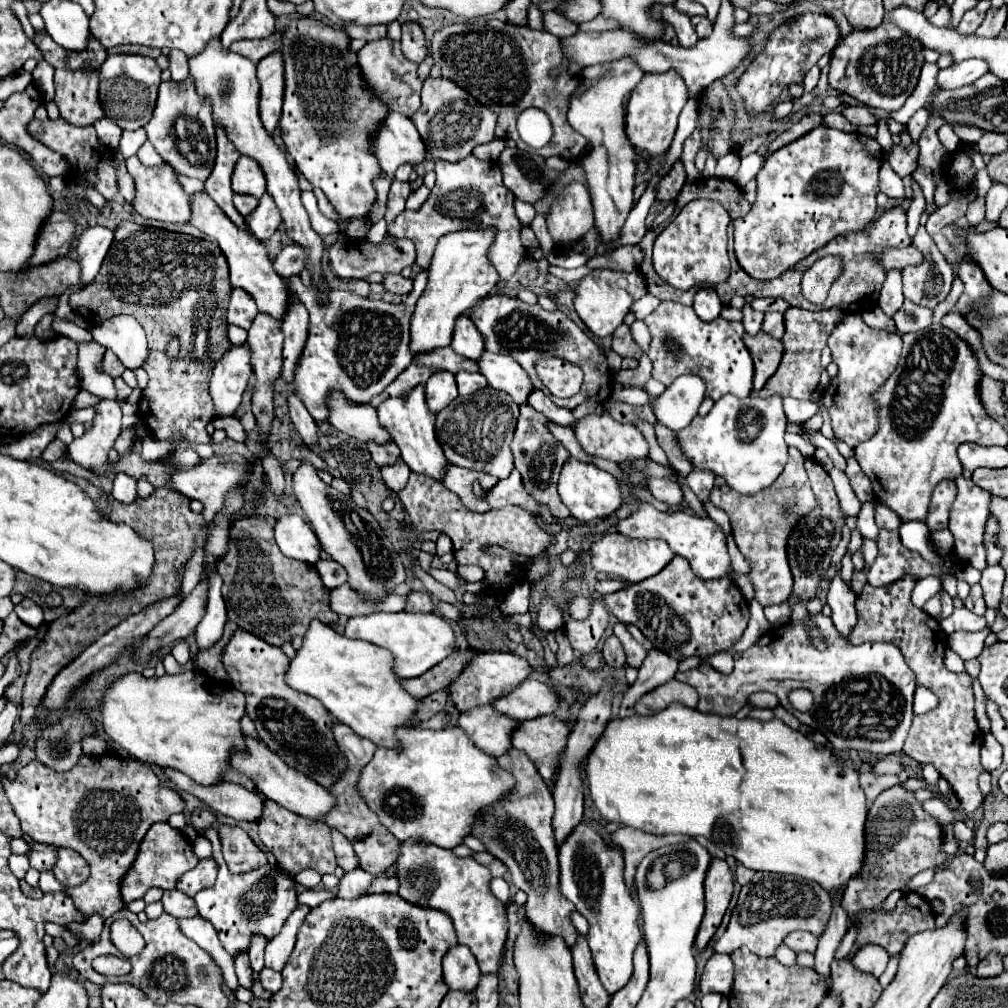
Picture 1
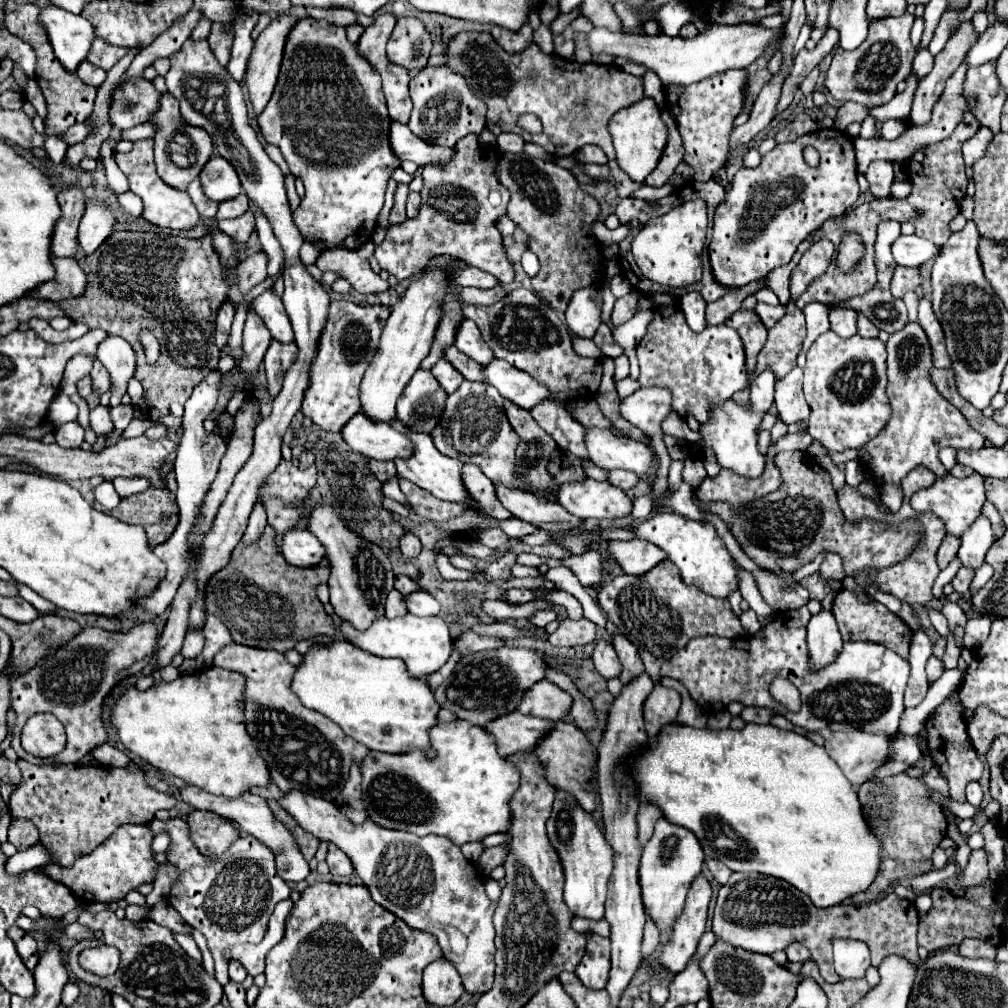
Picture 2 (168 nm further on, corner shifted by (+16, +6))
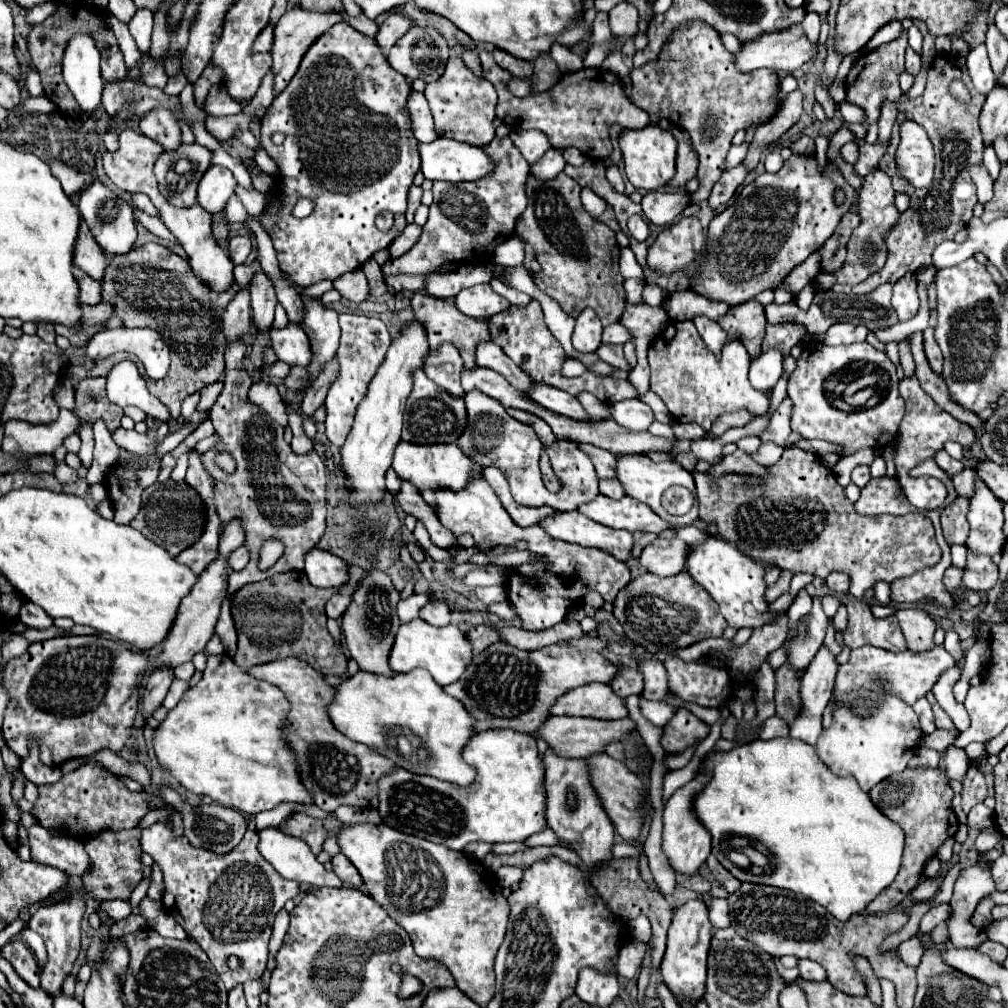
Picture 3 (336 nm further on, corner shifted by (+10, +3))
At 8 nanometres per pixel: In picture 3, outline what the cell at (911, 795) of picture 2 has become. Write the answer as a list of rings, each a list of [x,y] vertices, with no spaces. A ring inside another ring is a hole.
[[[914,767],[914,769],[904,769],[902,773],[890,775],[888,779],[880,781],[878,785],[874,785],[870,789],[870,799],[876,805],[876,809],[886,815],[892,823],[900,825],[904,835],[906,835],[906,845],[904,845],[904,857],[902,857],[902,867],[896,875],[896,879],[892,881],[892,885],[888,885],[868,907],[868,913],[886,913],[890,909],[894,909],[908,893],[910,889],[914,889],[920,883],[924,865],[936,855],[938,847],[948,839],[954,837],[954,833],[958,831],[958,819],[952,811],[952,787],[948,785],[948,777],[946,773],[936,767]]]

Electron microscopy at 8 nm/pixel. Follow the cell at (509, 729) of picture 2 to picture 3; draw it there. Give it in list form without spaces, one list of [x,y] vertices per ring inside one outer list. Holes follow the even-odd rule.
[[[548,717],[536,731],[536,737],[544,739],[546,745],[562,757],[588,757],[598,751],[604,751],[604,745],[612,739],[622,739],[628,731],[634,729],[632,719],[618,719],[618,721],[602,721],[590,717]]]

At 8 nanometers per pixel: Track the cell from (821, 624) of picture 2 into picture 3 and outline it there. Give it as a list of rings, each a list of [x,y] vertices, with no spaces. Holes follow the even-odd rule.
[[[822,645],[802,677],[804,707],[800,717],[790,725],[790,737],[816,745],[822,733],[822,713],[830,701],[838,667],[836,655],[830,653],[826,645]]]

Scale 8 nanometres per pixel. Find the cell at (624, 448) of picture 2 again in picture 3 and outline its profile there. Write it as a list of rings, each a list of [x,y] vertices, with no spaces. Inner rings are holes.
[[[636,453],[636,455],[616,455],[616,475],[618,479],[622,481],[622,485],[626,487],[626,495],[646,503],[658,517],[662,517],[664,521],[668,521],[670,525],[674,527],[684,527],[684,525],[692,525],[696,519],[698,519],[698,503],[694,503],[694,507],[682,515],[682,517],[676,517],[676,515],[670,515],[664,511],[664,507],[660,505],[660,497],[664,493],[664,489],[672,487],[672,485],[682,485],[686,489],[690,489],[692,493],[696,493],[696,487],[694,487],[694,479],[692,479],[692,473],[686,471],[684,467],[680,467],[676,461],[664,461],[664,463],[654,463],[648,455],[642,455],[642,453]]]

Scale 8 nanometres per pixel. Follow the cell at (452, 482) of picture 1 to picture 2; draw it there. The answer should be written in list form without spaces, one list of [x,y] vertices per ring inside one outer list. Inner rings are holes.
[[[464,464],[462,470],[462,478],[464,478],[464,486],[470,494],[472,500],[476,500],[476,504],[490,514],[492,518],[498,520],[506,520],[512,514],[500,504],[498,496],[496,496],[496,484],[492,480],[488,480],[488,476],[474,464]]]

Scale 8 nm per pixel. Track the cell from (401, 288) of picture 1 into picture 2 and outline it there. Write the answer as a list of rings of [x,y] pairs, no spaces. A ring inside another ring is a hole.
[[[326,250],[318,256],[316,266],[322,272],[336,272],[340,278],[348,280],[356,292],[362,294],[380,294],[390,288],[386,280],[372,272],[370,264],[362,260],[356,250]]]

